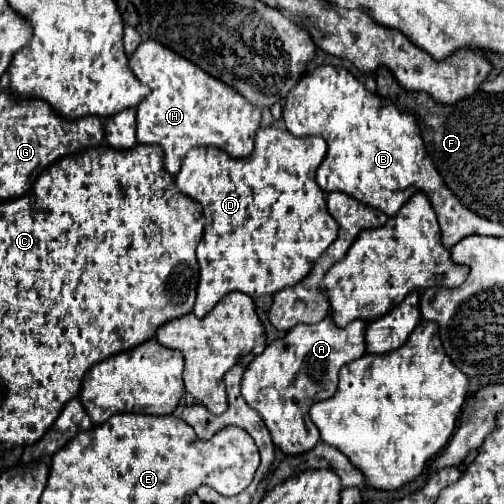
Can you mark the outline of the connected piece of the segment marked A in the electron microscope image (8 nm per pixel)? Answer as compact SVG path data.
M331 315L315 325L295 325L247 365L241 379L241 395L261 415L273 443L283 453L305 453L319 441L319 429L307 419L307 413L313 403L329 399L337 391L341 367L365 355L365 327L363 319L355 319L347 327L337 327Z

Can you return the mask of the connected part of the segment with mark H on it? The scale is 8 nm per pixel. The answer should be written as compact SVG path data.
M151 39L143 41L137 49L137 53L133 53L129 57L129 67L141 83L151 87L151 93L137 107L137 141L149 143L149 145L159 145L163 149L165 169L171 175L179 173L183 157L193 147L213 145L213 147L225 149L231 157L237 157L237 159L247 157L253 151L255 133L261 123L261 109L251 105L239 91L235 91L233 87L225 85L223 81L211 77L209 73L199 69L195 63L187 61L185 57L179 57L175 51L159 45L157 41L151 41Z

